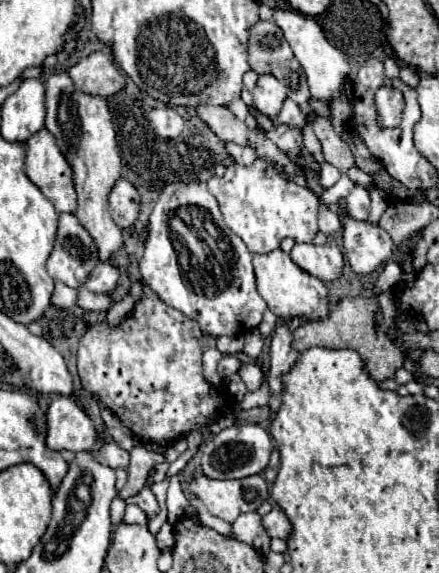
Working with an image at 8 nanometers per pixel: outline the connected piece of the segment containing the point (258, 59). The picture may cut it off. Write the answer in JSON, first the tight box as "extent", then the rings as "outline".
{"extent":[249,20,309,110],"outline":[[[259,20],[253,28],[251,28],[251,38],[249,38],[249,64],[257,74],[273,74],[279,82],[283,82],[289,88],[289,98],[295,100],[303,110],[309,108],[309,88],[307,88],[307,78],[305,72],[301,68],[301,64],[297,62],[291,46],[287,44],[287,40],[283,38],[281,28],[277,28],[277,24],[273,22],[263,22]]]}

